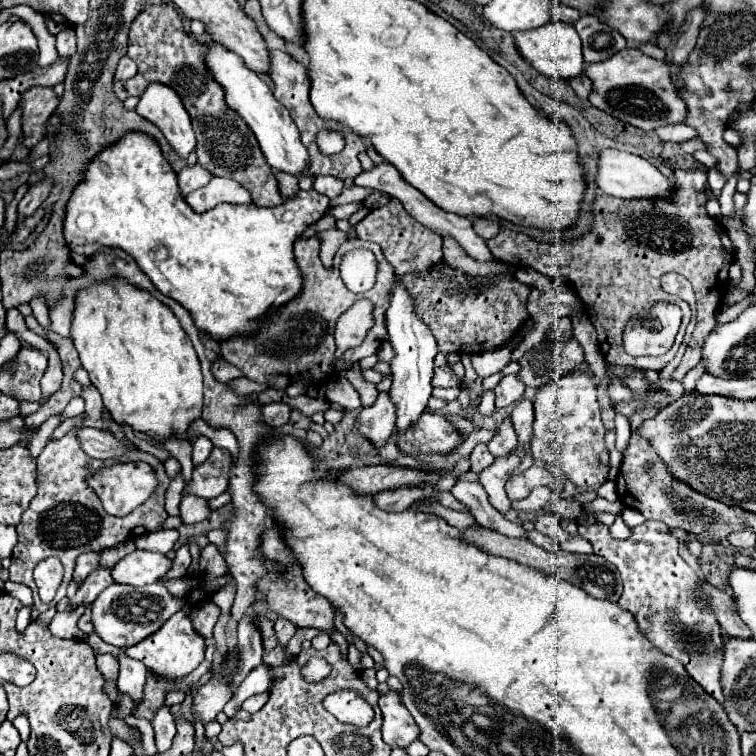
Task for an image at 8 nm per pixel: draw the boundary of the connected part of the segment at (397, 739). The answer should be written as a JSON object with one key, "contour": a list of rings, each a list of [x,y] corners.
{"contour":[[[387,692],[379,698],[379,708],[383,712],[383,740],[391,748],[407,748],[419,738],[419,726],[415,724],[409,710],[401,704],[397,692]]]}

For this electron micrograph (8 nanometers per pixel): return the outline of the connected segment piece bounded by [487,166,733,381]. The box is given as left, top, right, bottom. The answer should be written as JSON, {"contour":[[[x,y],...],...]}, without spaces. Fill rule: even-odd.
{"contour":[[[703,166],[699,170],[675,170],[675,184],[677,194],[671,198],[673,202],[657,200],[655,204],[651,204],[647,200],[619,200],[603,194],[597,196],[597,200],[591,206],[593,232],[577,240],[537,244],[529,236],[501,228],[501,232],[493,240],[489,240],[487,246],[493,258],[499,262],[511,266],[523,264],[551,278],[567,278],[575,286],[577,296],[585,304],[587,316],[595,324],[599,348],[609,364],[635,366],[657,372],[661,372],[661,368],[669,360],[673,360],[673,356],[678,352],[692,315],[689,304],[673,296],[668,297],[669,300],[675,299],[675,304],[682,310],[683,318],[675,343],[663,356],[629,356],[621,344],[623,328],[633,314],[651,308],[653,302],[667,300],[667,294],[663,294],[659,284],[665,272],[683,274],[695,288],[697,326],[690,346],[672,377],[675,381],[681,381],[687,372],[699,363],[699,344],[703,342],[703,336],[707,336],[707,332],[711,332],[711,328],[715,328],[717,324],[715,316],[721,308],[723,296],[729,286],[727,270],[733,262],[733,246],[725,228],[717,220],[709,218],[705,212],[707,196],[703,192],[703,186],[707,184],[707,170]],[[511,238],[517,240],[509,242]]]}

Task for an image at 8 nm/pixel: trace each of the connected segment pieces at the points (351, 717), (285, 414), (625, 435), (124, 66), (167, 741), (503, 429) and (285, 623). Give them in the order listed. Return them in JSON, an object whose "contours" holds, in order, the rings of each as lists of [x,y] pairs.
{"contours":[[[[337,690],[323,700],[325,708],[341,722],[356,727],[367,726],[375,712],[369,702],[365,702],[355,690]]],[[[271,402],[271,404],[265,404],[261,408],[261,414],[263,414],[263,420],[267,422],[267,426],[279,428],[279,426],[285,426],[289,422],[291,408],[283,402]]],[[[617,414],[615,416],[615,430],[617,430],[617,450],[623,452],[627,448],[629,436],[631,436],[631,426],[629,426],[629,418]]],[[[123,56],[119,60],[119,66],[117,66],[117,72],[115,72],[115,80],[125,80],[125,78],[131,78],[137,74],[137,64],[129,58],[129,56]]],[[[163,706],[159,708],[157,716],[151,720],[153,730],[155,730],[155,746],[159,752],[167,752],[171,748],[171,742],[177,734],[177,726],[175,726],[175,718],[171,716],[169,708]]],[[[509,418],[501,422],[501,426],[497,428],[497,432],[499,434],[495,438],[491,438],[491,442],[487,444],[487,448],[489,448],[489,452],[495,458],[505,458],[505,456],[509,456],[515,450],[515,446],[517,446],[517,434],[515,434],[513,424],[511,424]]],[[[277,616],[277,622],[275,622],[275,632],[277,632],[277,638],[279,638],[279,644],[287,644],[291,640],[291,636],[297,632],[297,626],[293,622],[289,622],[287,618],[283,616]]]]}

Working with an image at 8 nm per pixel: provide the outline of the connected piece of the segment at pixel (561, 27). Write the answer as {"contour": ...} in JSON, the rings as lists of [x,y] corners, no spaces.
{"contour":[[[547,22],[539,28],[517,32],[515,34],[515,46],[519,54],[541,74],[549,78],[561,78],[561,80],[571,80],[581,74],[584,68],[582,54],[582,42],[577,34],[577,30],[571,24],[563,22]]]}

